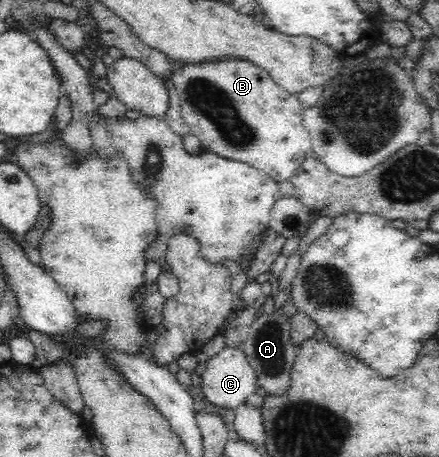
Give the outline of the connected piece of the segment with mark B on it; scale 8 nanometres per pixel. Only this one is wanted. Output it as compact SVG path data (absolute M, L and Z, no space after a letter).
M224 58L222 61L202 65L184 65L176 69L171 78L180 96L181 117L190 133L202 142L205 151L229 161L246 163L282 183L291 179L291 175L306 160L306 154L312 150L310 136L303 126L305 109L296 96L279 87L264 69L243 61L242 58Z

